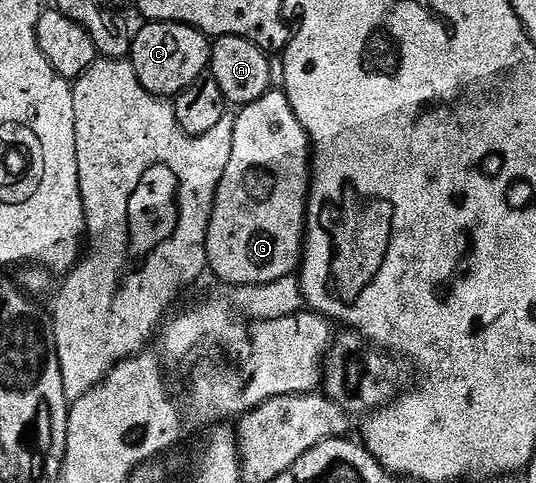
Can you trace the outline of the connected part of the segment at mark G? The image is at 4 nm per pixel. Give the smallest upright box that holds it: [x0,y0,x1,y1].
[205,90,311,286]

